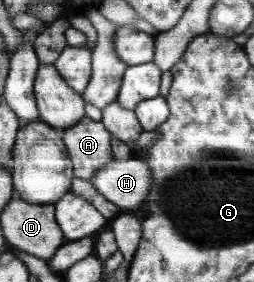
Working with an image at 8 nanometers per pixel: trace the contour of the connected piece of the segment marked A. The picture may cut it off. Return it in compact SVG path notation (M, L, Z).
M85 116L80 122L65 128L64 145L73 164L73 178L91 182L102 167L112 162L110 133L100 121Z

